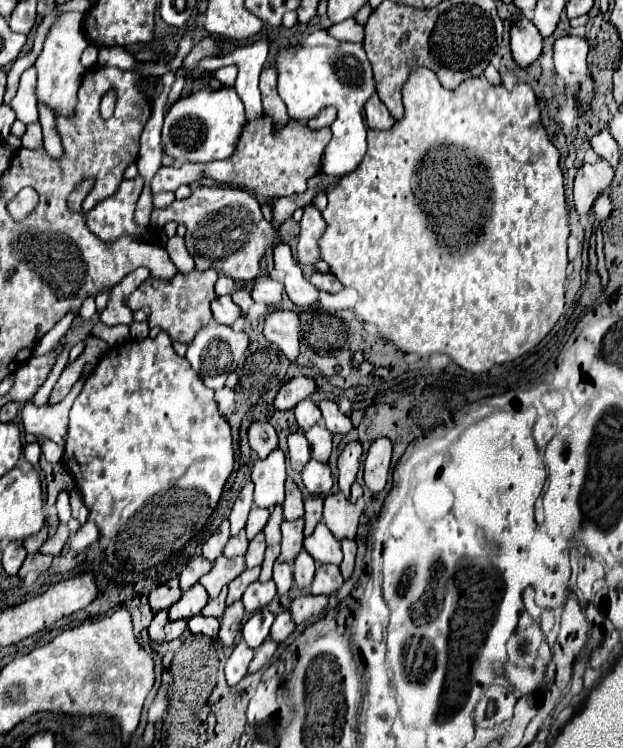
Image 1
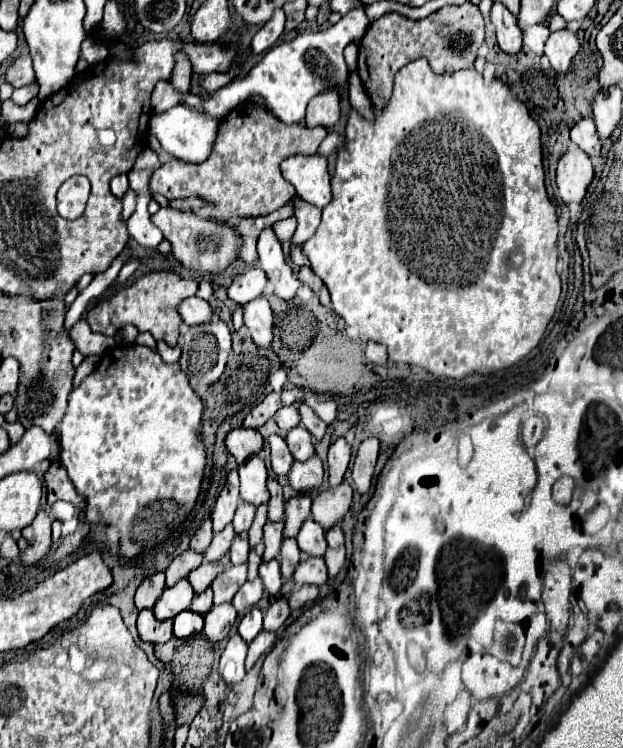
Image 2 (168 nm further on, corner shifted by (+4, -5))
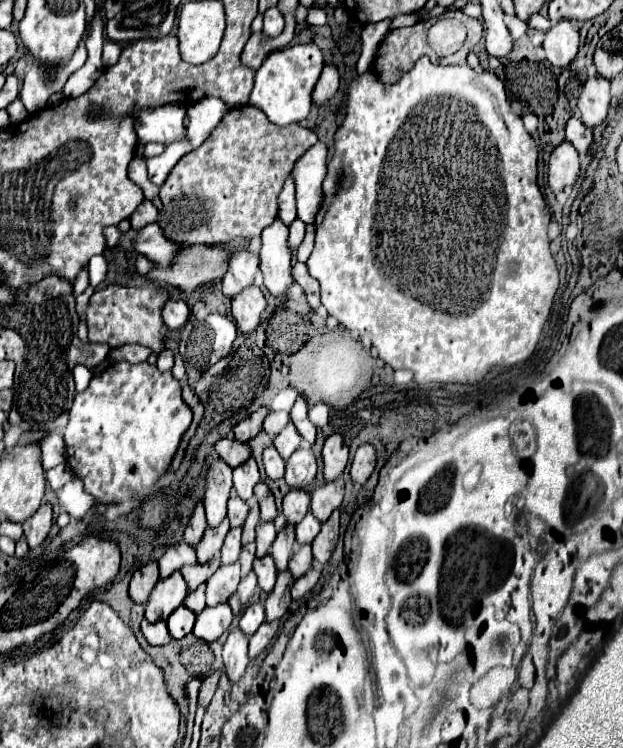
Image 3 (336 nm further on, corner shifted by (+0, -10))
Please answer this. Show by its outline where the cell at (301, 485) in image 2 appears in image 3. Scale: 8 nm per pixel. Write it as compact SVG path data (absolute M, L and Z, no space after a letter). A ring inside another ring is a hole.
M300 447L286 461L286 475L284 475L284 479L286 479L286 483L292 489L302 489L314 479L316 467L318 465L316 465L316 459L314 459L312 451L308 447Z

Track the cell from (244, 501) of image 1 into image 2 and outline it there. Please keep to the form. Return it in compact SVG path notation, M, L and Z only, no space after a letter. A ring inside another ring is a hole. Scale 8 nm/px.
M230 472L226 476L226 486L212 508L214 532L224 530L224 526L232 522L232 514L236 512L238 504L240 504L240 478L238 478L238 472Z

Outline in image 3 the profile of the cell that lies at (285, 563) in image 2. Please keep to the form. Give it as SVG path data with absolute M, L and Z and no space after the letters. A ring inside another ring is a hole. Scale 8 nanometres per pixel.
M284 525L284 527L278 531L278 535L276 535L274 543L272 543L272 549L270 549L278 571L282 571L284 567L288 567L288 559L292 557L294 547L296 547L294 525Z

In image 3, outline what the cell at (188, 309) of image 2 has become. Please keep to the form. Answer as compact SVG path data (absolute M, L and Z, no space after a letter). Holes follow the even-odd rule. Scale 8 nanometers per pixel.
M168 301L164 305L164 325L168 329L182 329L190 317L190 309L184 301Z

